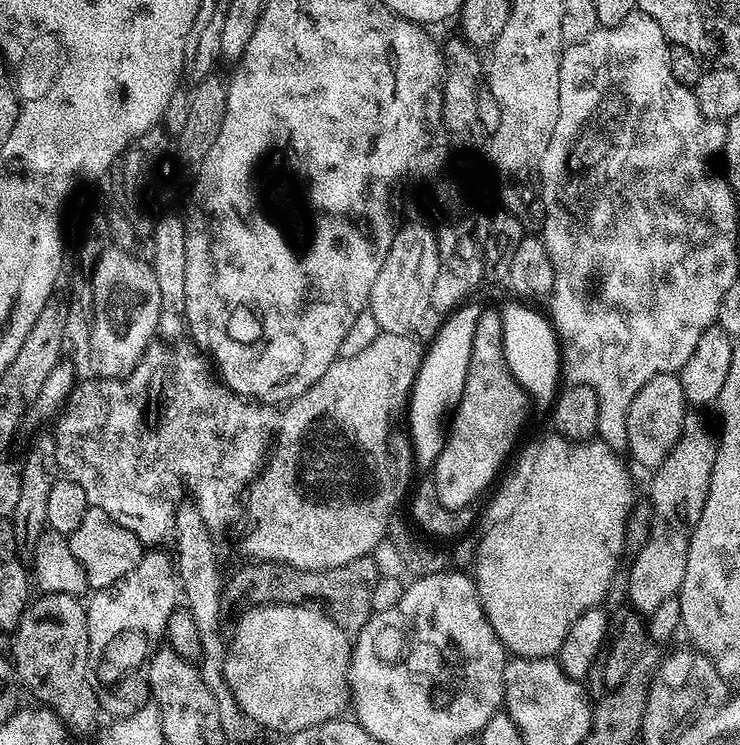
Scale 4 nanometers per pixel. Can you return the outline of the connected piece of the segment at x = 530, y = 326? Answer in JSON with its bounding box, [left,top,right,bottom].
[500,300,562,410]

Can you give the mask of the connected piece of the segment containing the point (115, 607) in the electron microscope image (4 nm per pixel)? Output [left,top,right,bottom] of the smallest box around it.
[86,550,178,718]

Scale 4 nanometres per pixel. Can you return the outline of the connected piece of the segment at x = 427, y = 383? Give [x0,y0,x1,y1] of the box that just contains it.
[406,302,483,471]

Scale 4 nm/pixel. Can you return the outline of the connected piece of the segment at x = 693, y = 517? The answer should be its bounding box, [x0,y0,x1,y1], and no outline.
[628,410,717,614]

